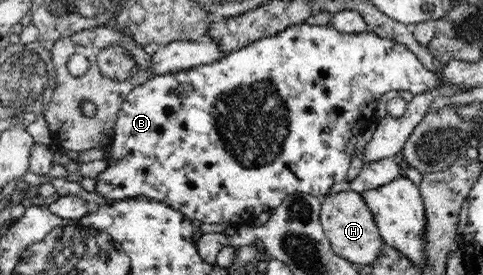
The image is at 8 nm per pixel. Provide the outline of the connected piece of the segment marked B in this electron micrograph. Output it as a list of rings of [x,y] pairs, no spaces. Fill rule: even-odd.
[[[299,23],[286,28],[275,36],[270,36],[248,44],[240,50],[229,52],[210,64],[200,65],[181,71],[154,75],[144,84],[132,90],[122,104],[115,120],[115,133],[111,146],[111,155],[108,156],[109,165],[105,172],[97,177],[96,190],[104,198],[114,201],[130,197],[144,196],[150,200],[170,205],[170,208],[181,212],[189,219],[200,220],[206,224],[229,224],[234,229],[253,225],[258,214],[271,212],[291,194],[304,193],[321,198],[336,182],[342,182],[350,160],[354,154],[354,144],[358,136],[368,130],[368,127],[377,123],[376,110],[384,94],[397,90],[404,94],[408,91],[412,96],[434,89],[438,86],[438,77],[426,69],[420,60],[402,43],[381,38],[378,34],[369,31],[360,33],[346,33],[338,31],[332,24],[315,26],[308,23]]]

